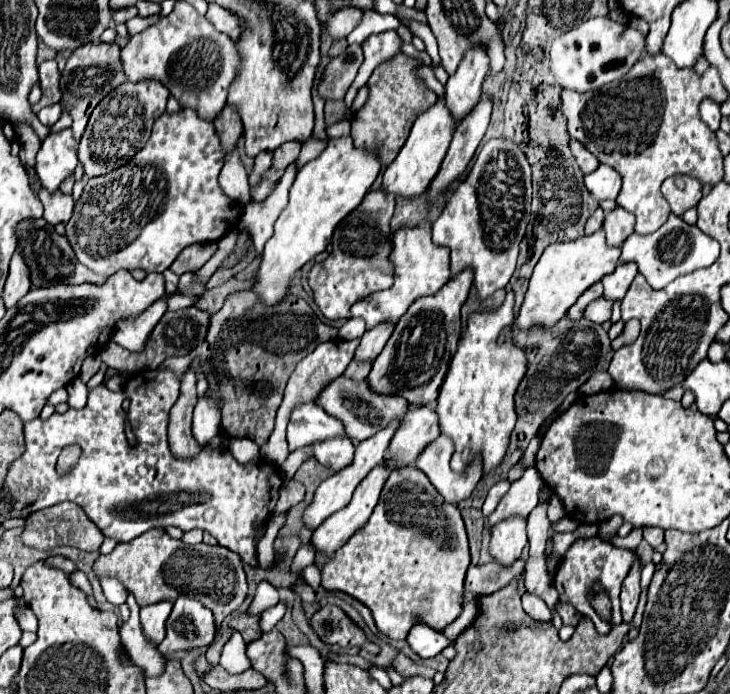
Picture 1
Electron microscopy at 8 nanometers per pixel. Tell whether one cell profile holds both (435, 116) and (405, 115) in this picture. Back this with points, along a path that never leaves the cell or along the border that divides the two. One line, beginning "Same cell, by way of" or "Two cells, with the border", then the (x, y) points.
Two cells, with the border (384, 170), (398, 156), (417, 118), (427, 108), (433, 107), (439, 99)

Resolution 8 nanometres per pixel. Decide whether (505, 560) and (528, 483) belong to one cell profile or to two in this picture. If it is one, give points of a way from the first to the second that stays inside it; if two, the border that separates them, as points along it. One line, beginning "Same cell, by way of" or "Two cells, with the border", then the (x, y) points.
Two cells, with the border (491, 526), (498, 524), (500, 521), (505, 521), (511, 518), (522, 518), (527, 520)

